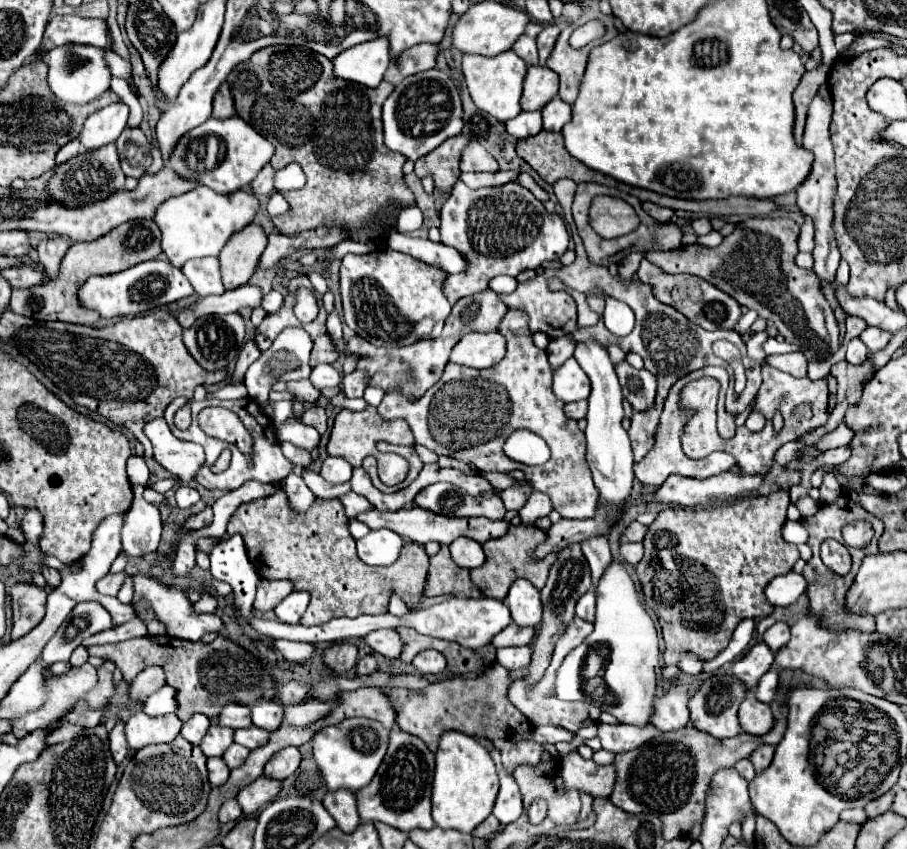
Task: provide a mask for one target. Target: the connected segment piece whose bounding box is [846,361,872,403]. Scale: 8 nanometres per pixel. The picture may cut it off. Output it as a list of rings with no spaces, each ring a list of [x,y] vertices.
[[[866,361],[862,365],[848,365],[848,403],[858,403],[862,395],[862,381],[872,373],[872,365]]]

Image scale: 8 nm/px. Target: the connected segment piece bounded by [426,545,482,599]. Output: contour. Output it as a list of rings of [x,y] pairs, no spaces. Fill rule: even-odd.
[[[442,545],[440,551],[434,557],[430,557],[426,595],[428,597],[462,595],[462,597],[472,597],[472,599],[482,597],[482,593],[472,585],[468,573],[470,573],[468,569],[456,567],[452,563],[448,547]]]

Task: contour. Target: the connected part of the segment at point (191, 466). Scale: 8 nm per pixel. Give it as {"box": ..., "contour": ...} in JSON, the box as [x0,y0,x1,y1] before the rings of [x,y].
{"box":[144,417,206,483],"contour":[[[162,417],[146,423],[144,433],[154,445],[154,459],[164,469],[176,475],[182,483],[190,483],[196,479],[198,471],[206,461],[200,445],[176,439]]]}

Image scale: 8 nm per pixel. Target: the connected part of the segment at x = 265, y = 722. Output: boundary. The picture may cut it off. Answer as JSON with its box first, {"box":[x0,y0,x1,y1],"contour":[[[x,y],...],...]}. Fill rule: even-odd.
{"box":[252,701,284,731],"contour":[[[260,701],[252,707],[252,723],[256,727],[274,727],[274,731],[280,727],[282,723],[282,713],[284,713],[284,707],[276,701]]]}

